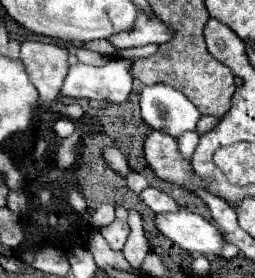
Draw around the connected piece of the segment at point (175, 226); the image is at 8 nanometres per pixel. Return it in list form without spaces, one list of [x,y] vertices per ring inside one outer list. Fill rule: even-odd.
[[[179,210],[157,214],[155,222],[157,228],[183,250],[203,256],[221,256],[225,236],[217,230],[213,222],[205,220],[203,216],[189,210]]]

